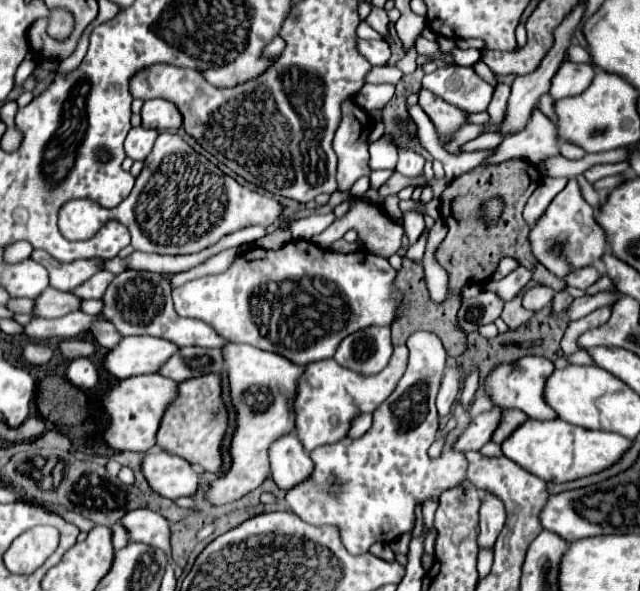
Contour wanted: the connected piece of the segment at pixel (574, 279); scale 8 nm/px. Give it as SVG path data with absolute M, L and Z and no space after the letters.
M582 267L582 269L572 271L570 275L566 275L564 281L566 281L566 285L570 285L570 287L588 289L598 277L600 277L600 273L598 273L594 267Z

